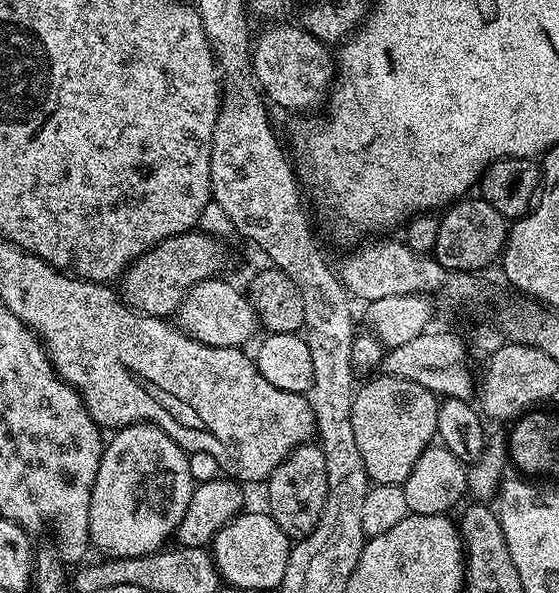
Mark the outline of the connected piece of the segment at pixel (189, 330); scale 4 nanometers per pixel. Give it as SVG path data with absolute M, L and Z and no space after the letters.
M223 279L203 281L192 287L186 299L175 310L173 321L181 332L209 347L237 349L246 346L246 341L255 332L260 332L259 317L251 305L250 296L244 290L242 293L237 286L219 280Z

